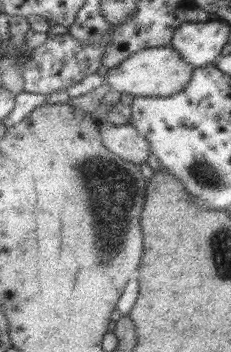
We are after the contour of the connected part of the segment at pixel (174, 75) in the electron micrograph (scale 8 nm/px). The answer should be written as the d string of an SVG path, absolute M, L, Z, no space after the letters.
M173 47L147 48L128 55L117 67L111 67L103 77L103 83L109 86L110 91L132 95L133 97L168 96L179 91L191 79L193 69L183 62L181 56Z

